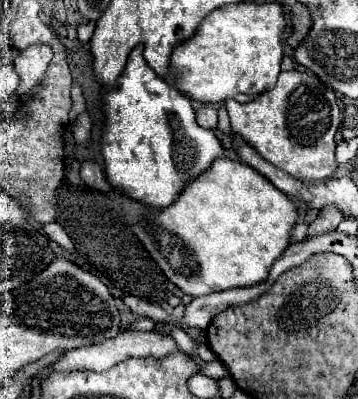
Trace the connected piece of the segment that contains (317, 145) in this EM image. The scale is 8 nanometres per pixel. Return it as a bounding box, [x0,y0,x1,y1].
[225,72,341,182]

